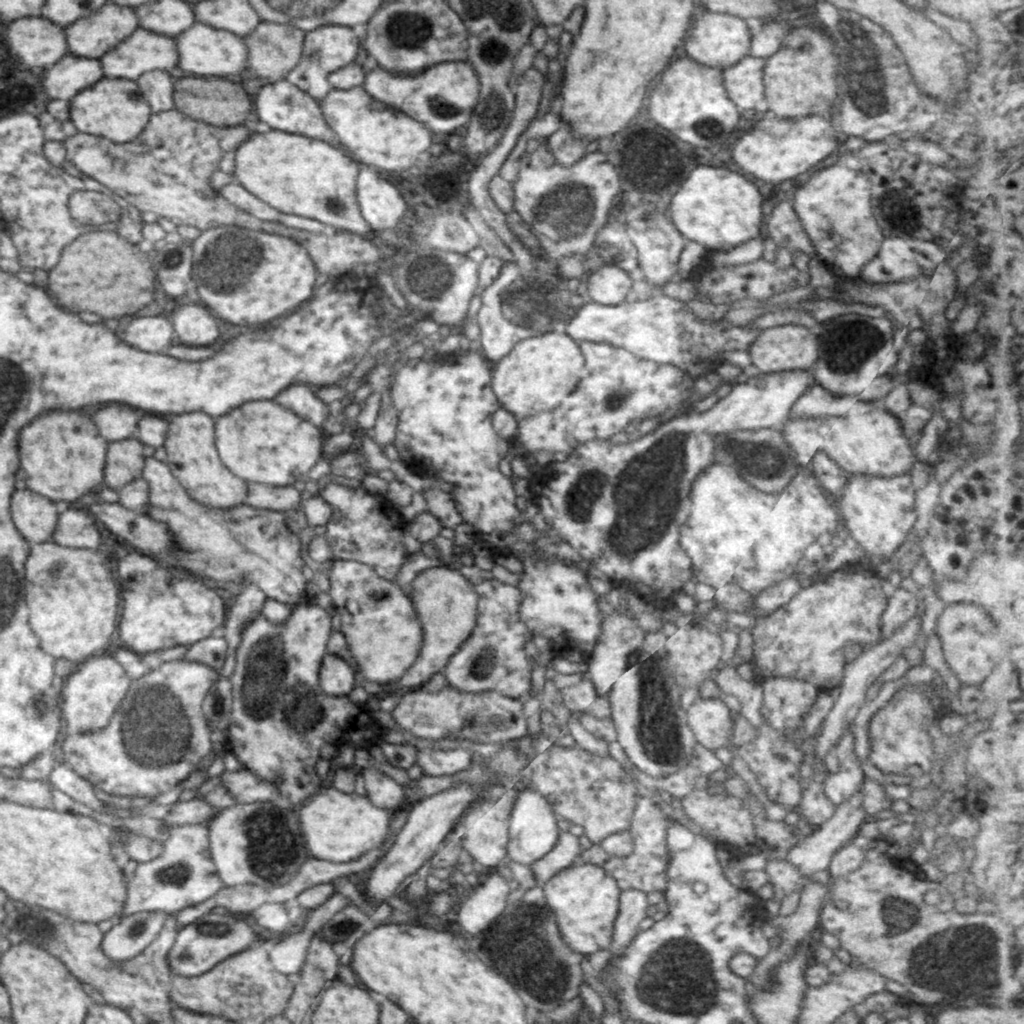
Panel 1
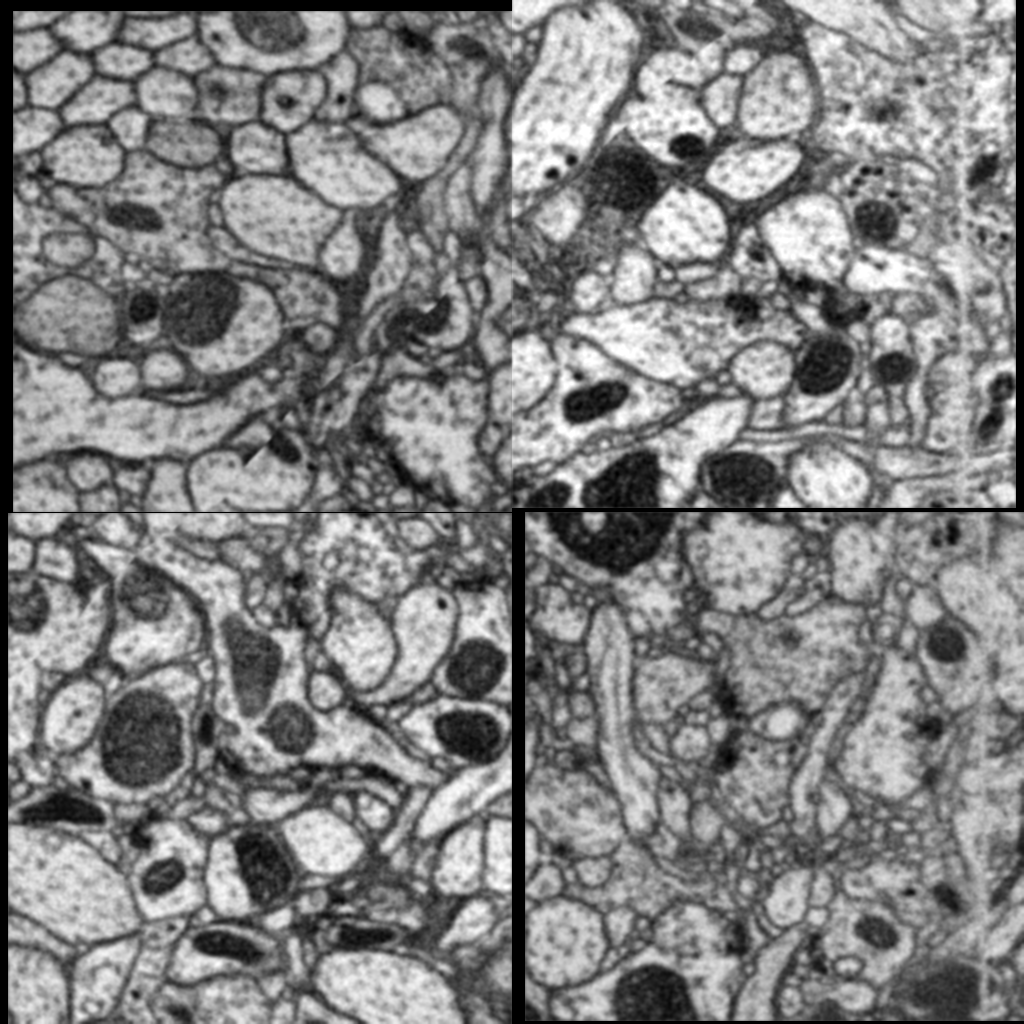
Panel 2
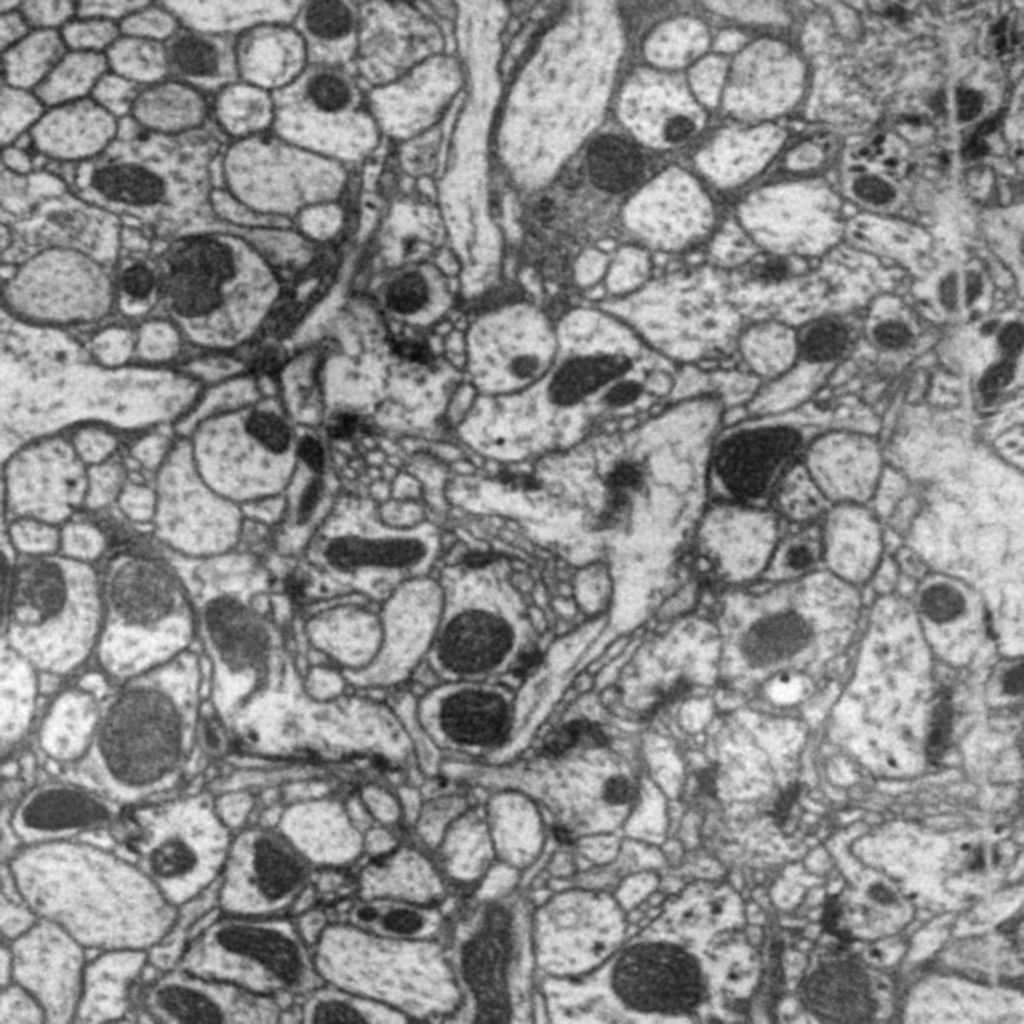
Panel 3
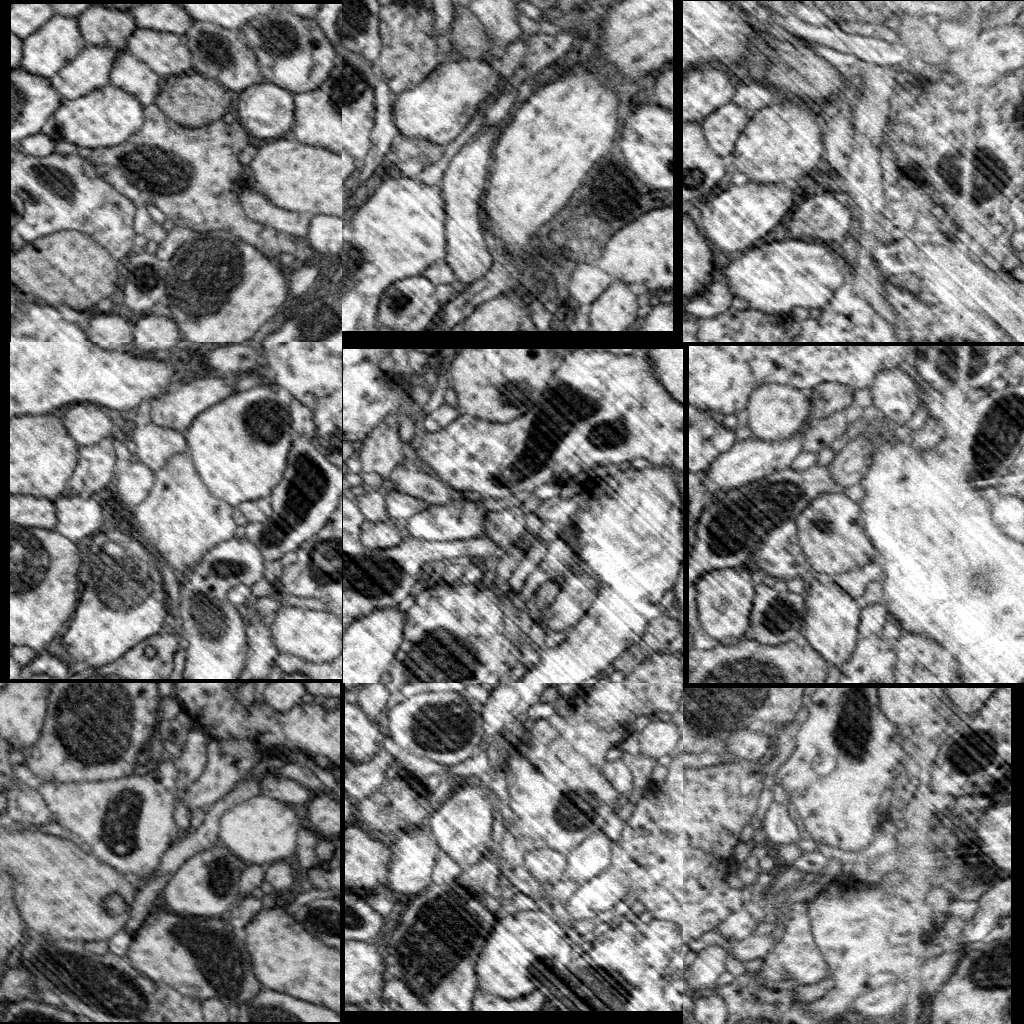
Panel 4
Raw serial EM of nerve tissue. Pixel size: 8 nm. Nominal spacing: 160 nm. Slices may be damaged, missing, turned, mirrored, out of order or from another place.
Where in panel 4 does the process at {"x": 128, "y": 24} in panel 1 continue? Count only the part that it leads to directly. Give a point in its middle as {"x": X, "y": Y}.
{"x": 46, "y": 52}

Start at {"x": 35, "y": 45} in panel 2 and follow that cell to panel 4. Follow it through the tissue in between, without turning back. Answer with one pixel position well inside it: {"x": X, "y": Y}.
{"x": 22, "y": 18}

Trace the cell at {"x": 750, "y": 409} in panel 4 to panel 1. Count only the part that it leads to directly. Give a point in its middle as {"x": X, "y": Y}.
{"x": 788, "y": 347}

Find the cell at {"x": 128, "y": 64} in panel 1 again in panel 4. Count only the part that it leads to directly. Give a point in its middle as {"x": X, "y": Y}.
{"x": 92, "y": 69}

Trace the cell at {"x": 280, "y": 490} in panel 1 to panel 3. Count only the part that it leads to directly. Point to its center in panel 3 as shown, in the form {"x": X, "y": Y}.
{"x": 270, "y": 511}

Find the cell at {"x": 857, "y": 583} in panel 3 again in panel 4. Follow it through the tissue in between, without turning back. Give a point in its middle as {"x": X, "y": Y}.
{"x": 831, "y": 625}

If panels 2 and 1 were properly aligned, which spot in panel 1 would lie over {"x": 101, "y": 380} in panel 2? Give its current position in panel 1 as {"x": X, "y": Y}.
{"x": 128, "y": 338}

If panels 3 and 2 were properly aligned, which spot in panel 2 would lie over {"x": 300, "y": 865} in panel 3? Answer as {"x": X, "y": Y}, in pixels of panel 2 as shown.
{"x": 292, "y": 875}

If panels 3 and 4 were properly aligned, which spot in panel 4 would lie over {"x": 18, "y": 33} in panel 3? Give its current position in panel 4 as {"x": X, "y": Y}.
{"x": 55, "y": 13}

